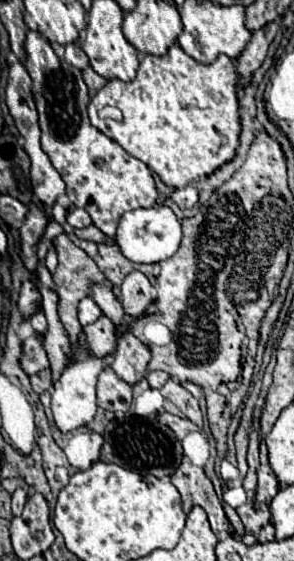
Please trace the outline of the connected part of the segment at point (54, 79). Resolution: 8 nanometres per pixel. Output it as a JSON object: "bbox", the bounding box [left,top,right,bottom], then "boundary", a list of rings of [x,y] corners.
{"bbox":[25,32,157,238],"boundary":[[[39,32],[27,34],[25,52],[25,68],[33,80],[31,90],[35,108],[39,112],[41,148],[65,180],[69,200],[75,206],[87,210],[93,224],[103,234],[113,238],[121,212],[149,208],[155,204],[157,188],[151,170],[141,160],[127,154],[117,142],[91,126],[87,116],[89,92],[79,68],[73,68],[63,58],[59,58]]]}

